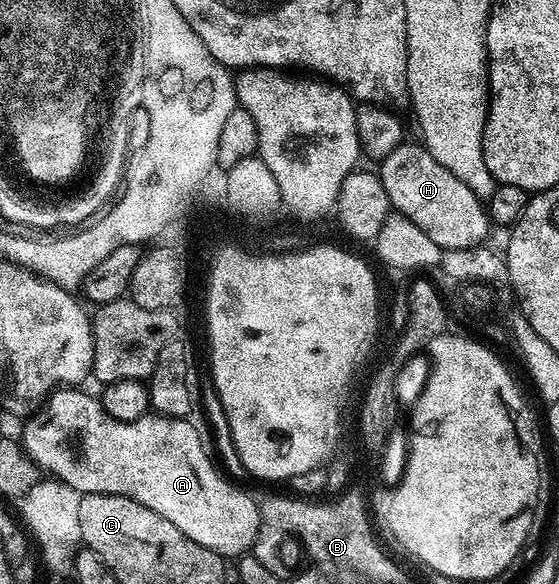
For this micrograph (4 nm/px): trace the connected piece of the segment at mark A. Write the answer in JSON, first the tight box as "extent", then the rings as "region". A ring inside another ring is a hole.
{"extent":[22,387,261,559],"region":[[[61,387],[48,394],[46,400],[27,418],[28,421],[24,425],[24,437],[22,436],[22,449],[23,452],[31,458],[33,464],[44,469],[45,474],[51,475],[55,480],[66,483],[70,487],[74,487],[81,495],[85,493],[109,493],[110,495],[126,496],[132,500],[136,500],[138,503],[142,503],[143,507],[148,507],[158,515],[162,515],[164,519],[173,520],[181,519],[180,517],[200,517],[196,521],[196,525],[187,525],[186,523],[180,525],[180,529],[183,535],[188,536],[194,541],[194,543],[200,544],[204,548],[209,548],[210,551],[219,553],[225,559],[236,559],[243,554],[247,554],[253,543],[256,542],[256,536],[258,535],[258,527],[261,525],[260,520],[260,507],[257,498],[252,498],[250,494],[244,489],[239,489],[239,484],[233,483],[221,470],[218,468],[217,462],[212,462],[212,457],[208,454],[208,449],[204,446],[204,441],[200,438],[200,433],[191,424],[191,420],[182,417],[162,417],[159,415],[149,415],[142,419],[134,419],[130,423],[122,423],[118,419],[114,419],[110,415],[106,415],[103,411],[92,413],[92,405],[94,409],[94,397],[88,393],[83,393],[83,388],[80,387]],[[100,452],[102,456],[108,457],[108,465],[112,469],[116,469],[116,473],[99,473],[98,470],[92,469],[92,453]]]}

